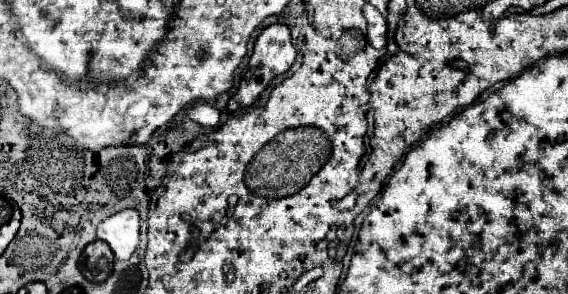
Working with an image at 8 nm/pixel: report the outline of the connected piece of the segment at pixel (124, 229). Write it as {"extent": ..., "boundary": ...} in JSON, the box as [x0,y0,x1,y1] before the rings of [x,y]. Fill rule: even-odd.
{"extent":[97,210,139,260],"boundary":[[[121,210],[97,226],[97,238],[107,242],[117,260],[129,260],[139,244],[137,210]]]}

